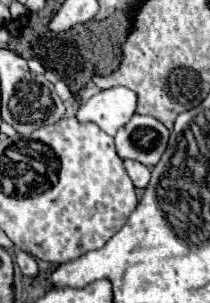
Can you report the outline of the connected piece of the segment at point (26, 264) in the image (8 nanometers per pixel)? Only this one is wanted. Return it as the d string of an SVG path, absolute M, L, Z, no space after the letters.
M18 250L16 252L16 264L18 264L18 268L20 268L20 272L24 276L30 276L30 278L38 276L38 264L36 264L36 260L30 254Z

